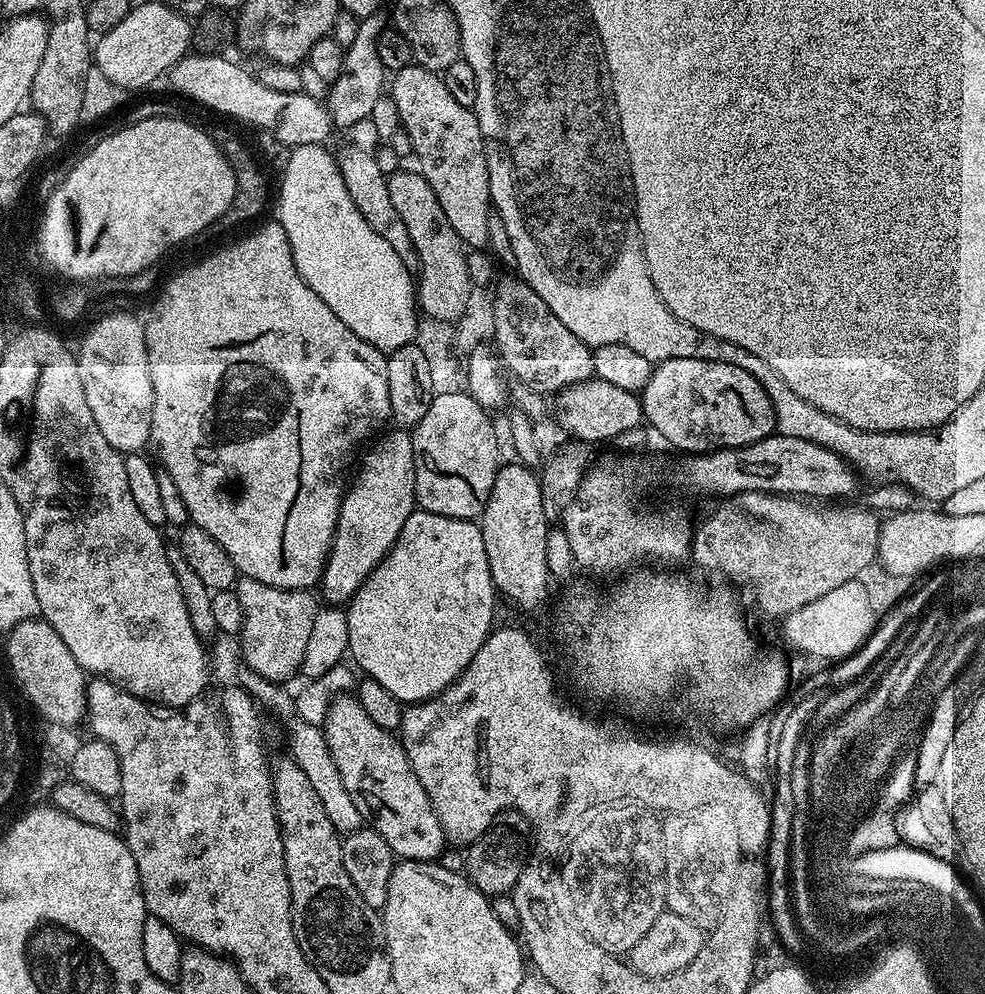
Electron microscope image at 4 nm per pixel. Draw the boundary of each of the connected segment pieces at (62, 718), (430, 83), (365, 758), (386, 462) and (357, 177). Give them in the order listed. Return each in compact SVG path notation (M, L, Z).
M37 618L14 626L11 632L7 633L6 640L6 650L12 656L12 665L15 665L16 669L14 678L20 676L20 680L23 680L28 688L31 700L36 700L53 721L62 722L64 726L75 729L79 720L81 723L85 719L88 710L88 680L84 667L77 662L74 654L70 654L66 642L58 638L58 630L54 630L54 626L50 626L43 618Z
M415 62L394 73L390 95L394 106L398 106L401 125L410 134L414 160L420 163L418 171L430 182L430 190L438 194L438 203L450 226L454 226L454 234L469 249L487 249L494 209L484 135L475 111L454 99L454 94L446 90L441 73L426 70Z
M352 694L339 695L333 700L322 729L334 765L363 823L382 834L386 846L390 846L393 856L400 860L439 861L446 848L446 837L399 739L382 726L377 726Z
M392 430L389 436L383 436L367 449L368 453L363 453L364 461L363 456L359 461L360 473L351 477L340 504L332 549L328 552L324 575L318 585L319 591L324 591L327 603L332 606L347 605L362 582L366 582L369 574L387 558L398 534L402 534L402 526L406 526L406 518L410 518L410 514L418 508L411 435L404 430Z
M354 144L342 147L335 151L336 165L339 166L339 172L342 174L343 184L350 194L351 200L357 206L359 213L365 218L367 225L370 226L376 234L381 235L383 239L402 259L402 264L406 266L408 272L417 273L420 267L420 260L417 258L417 251L414 250L414 244L410 239L410 232L406 227L406 222L399 217L398 210L390 200L390 192L387 181L387 175L380 170L375 155Z

